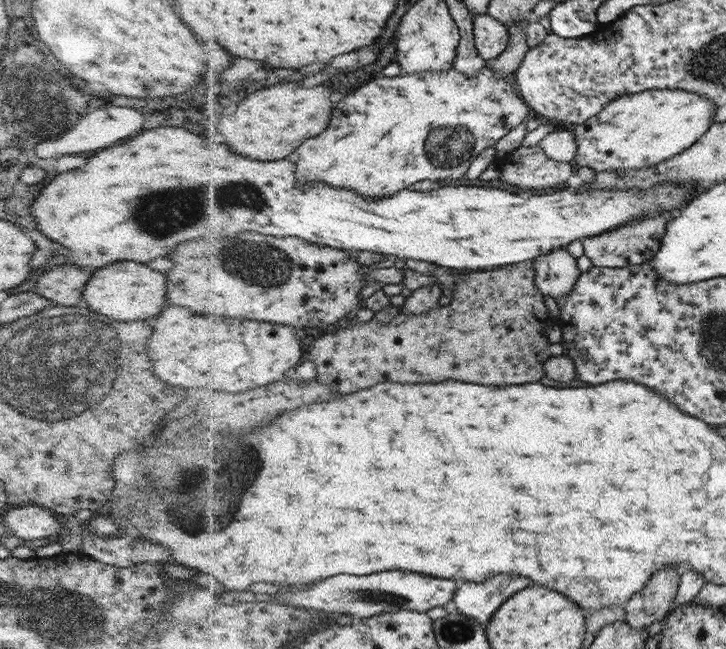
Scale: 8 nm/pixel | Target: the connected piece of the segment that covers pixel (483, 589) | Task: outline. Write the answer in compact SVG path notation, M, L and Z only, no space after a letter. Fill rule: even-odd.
M496 574L494 578L486 578L482 584L459 584L453 601L462 615L484 626L498 610L498 606L502 606L512 596L512 592L516 594L528 586L532 586L532 580L526 576L514 576L512 582L512 574Z

